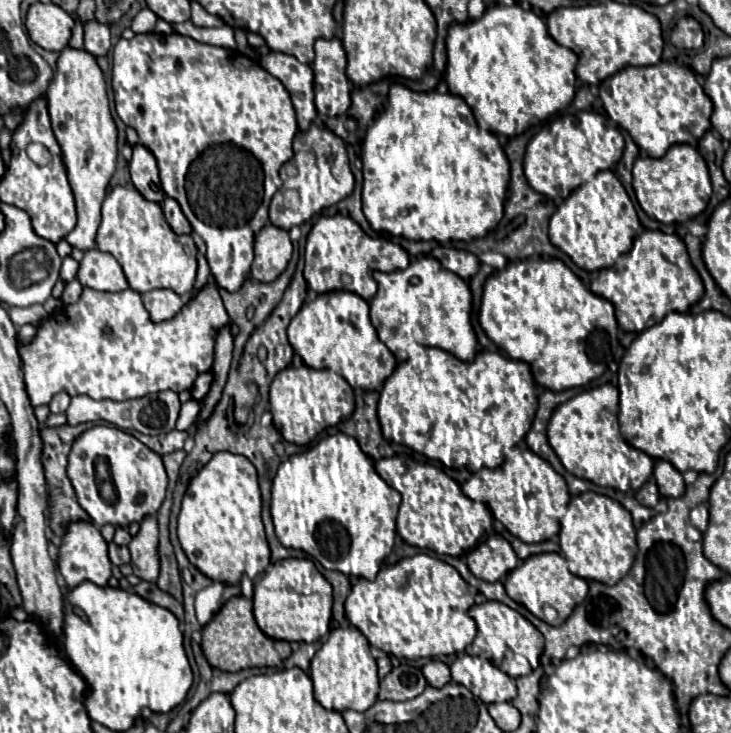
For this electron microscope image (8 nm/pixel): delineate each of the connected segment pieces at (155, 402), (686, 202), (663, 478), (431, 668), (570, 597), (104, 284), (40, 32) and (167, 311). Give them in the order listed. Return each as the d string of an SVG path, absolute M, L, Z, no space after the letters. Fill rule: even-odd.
M164 390L164 392L154 392L142 398L134 398L134 400L92 400L90 396L74 396L70 402L70 408L66 410L68 416L68 424L80 424L80 422L92 422L92 424L114 424L116 428L122 430L136 430L142 434L150 434L150 436L160 436L160 434L168 434L176 428L176 420L178 420L178 412L180 412L180 400L178 394L172 390Z
M688 144L672 146L664 158L636 158L632 176L632 186L638 204L650 218L656 218L662 224L680 224L690 218L696 218L706 208L712 196L712 184L706 162L698 154L698 150Z
M656 462L654 464L654 480L662 498L678 498L684 494L684 478L670 462Z
M430 660L424 668L422 668L422 674L426 678L426 682L434 688L442 688L444 684L450 682L450 668L448 664L440 662L440 660Z
M536 554L536 556L522 560L508 574L504 588L514 602L526 606L536 618L548 622L550 626L560 626L588 594L588 582L570 574L570 570L566 566L566 558L560 554ZM550 608L554 612L546 614L546 610L550 610Z
M86 250L80 270L78 270L78 280L82 286L102 290L102 292L120 292L128 288L128 280L122 272L122 266L118 260L100 250Z
M36 2L28 8L26 14L28 36L44 50L62 52L68 46L72 28L74 18L52 2L50 4Z
M150 290L142 294L142 300L152 322L166 322L174 318L184 306L182 296L174 294L172 290Z

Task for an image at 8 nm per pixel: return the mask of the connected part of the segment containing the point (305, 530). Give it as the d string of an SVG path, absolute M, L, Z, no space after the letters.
M348 434L322 438L316 446L302 454L290 456L280 464L272 482L272 522L276 536L286 548L302 550L318 560L326 570L338 570L346 576L374 580L380 564L392 552L396 538L396 514L400 494L390 488L374 470L374 462L360 450L358 442Z

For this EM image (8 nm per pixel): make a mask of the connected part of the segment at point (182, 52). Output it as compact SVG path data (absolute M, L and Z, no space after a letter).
M150 32L150 34L136 34L132 40L124 40L120 38L118 44L114 46L114 56L112 56L112 88L114 88L114 102L116 102L116 112L122 118L122 122L130 128L134 128L138 132L140 144L146 146L158 160L158 170L160 170L160 184L162 190L166 192L166 196L174 198L184 216L188 218L192 230L204 240L206 244L206 258L210 264L210 272L212 272L212 282L218 288L224 288L228 292L238 292L240 286L244 284L244 280L250 274L250 264L254 260L254 234L268 224L268 204L272 200L272 196L276 194L276 190L282 186L282 180L278 176L278 170L284 162L288 162L292 158L292 142L294 136L298 132L298 124L296 124L296 112L294 106L290 102L290 94L288 90L282 86L282 82L278 82L274 76L266 74L266 70L262 70L262 66L248 58L246 54L238 52L238 50L228 50L228 48L218 48L218 46L210 46L210 44L200 44L190 36L182 36L182 34L158 34L158 32Z

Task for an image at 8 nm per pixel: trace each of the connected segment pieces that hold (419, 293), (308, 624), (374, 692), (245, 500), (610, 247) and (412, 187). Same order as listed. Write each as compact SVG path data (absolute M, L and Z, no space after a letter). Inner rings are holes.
M420 258L414 264L410 264L406 270L396 270L396 272L378 272L374 274L378 282L378 294L370 300L370 318L372 326L376 328L380 340L392 350L392 354L398 360L404 360L404 346L408 342L418 342L422 346L436 346L452 356L456 356L462 362L472 362L476 356L476 332L470 320L472 314L472 294L468 284L458 278L458 274L446 270L438 260L434 258ZM410 278L418 278L418 284L410 284Z
M286 558L272 564L264 576L254 582L254 616L260 630L272 640L286 642L314 642L320 640L330 630L332 616L332 586L316 570L314 562L308 558Z
M338 628L330 632L326 644L316 652L310 666L310 678L314 682L314 698L334 712L356 710L366 712L378 698L378 674L376 660L370 654L370 644L356 628Z
M214 454L192 478L178 516L178 540L196 566L210 580L238 584L242 576L254 580L270 564L270 548L260 518L260 488L254 466L238 454Z
M612 170L598 172L592 182L574 190L550 218L550 242L568 254L578 268L588 272L614 266L614 262L630 250L634 236L642 232L644 228L634 204Z
M394 84L388 94L388 108L386 112L381 112L366 131L362 143L361 160L364 177L362 189L362 209L366 214L366 220L370 222L372 230L376 232L386 232L392 236L402 236L406 240L436 240L436 242L450 242L450 240L464 240L470 242L474 238L482 238L488 234L492 228L496 228L498 222L502 220L504 214L504 200L506 200L506 190L508 190L508 180L510 180L510 164L508 158L498 142L498 138L490 132L484 132L478 128L474 122L474 114L462 98L452 96L452 94L438 94L438 92L412 92L402 84Z

